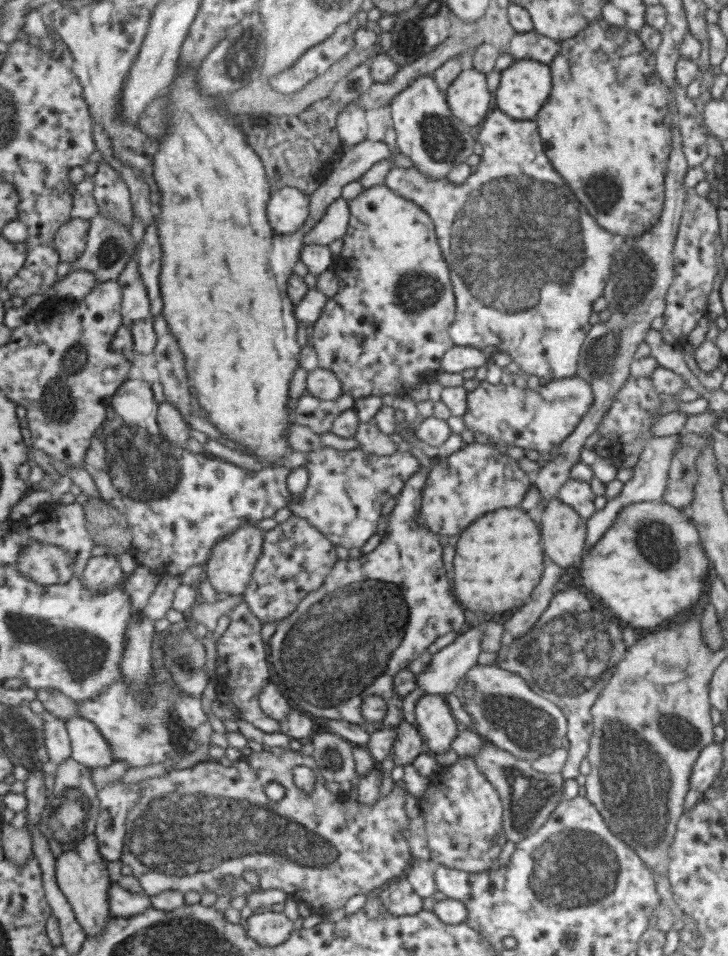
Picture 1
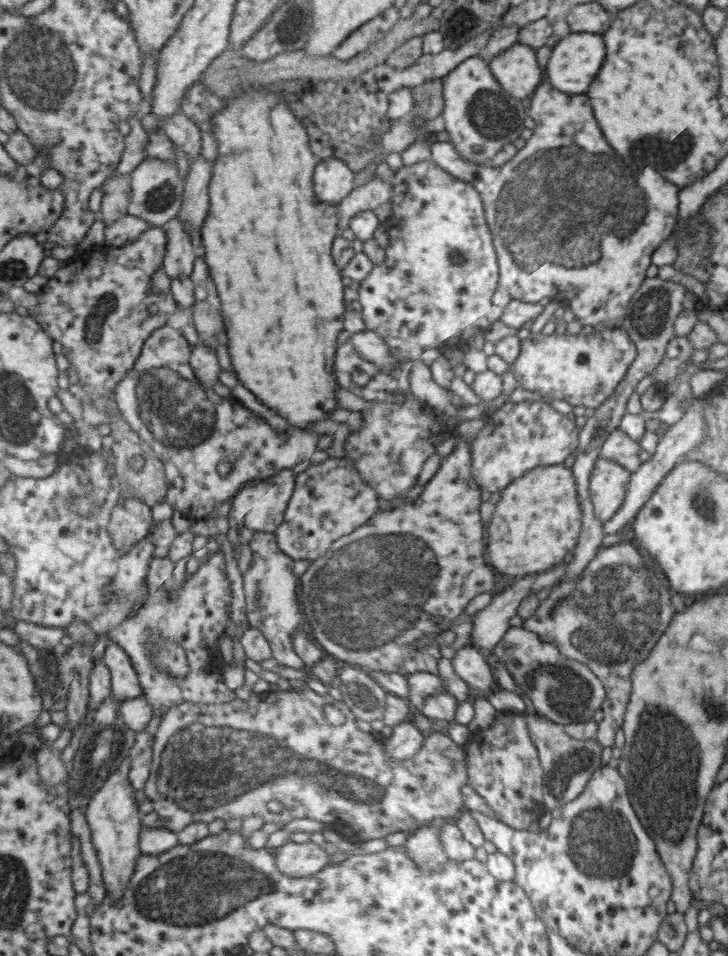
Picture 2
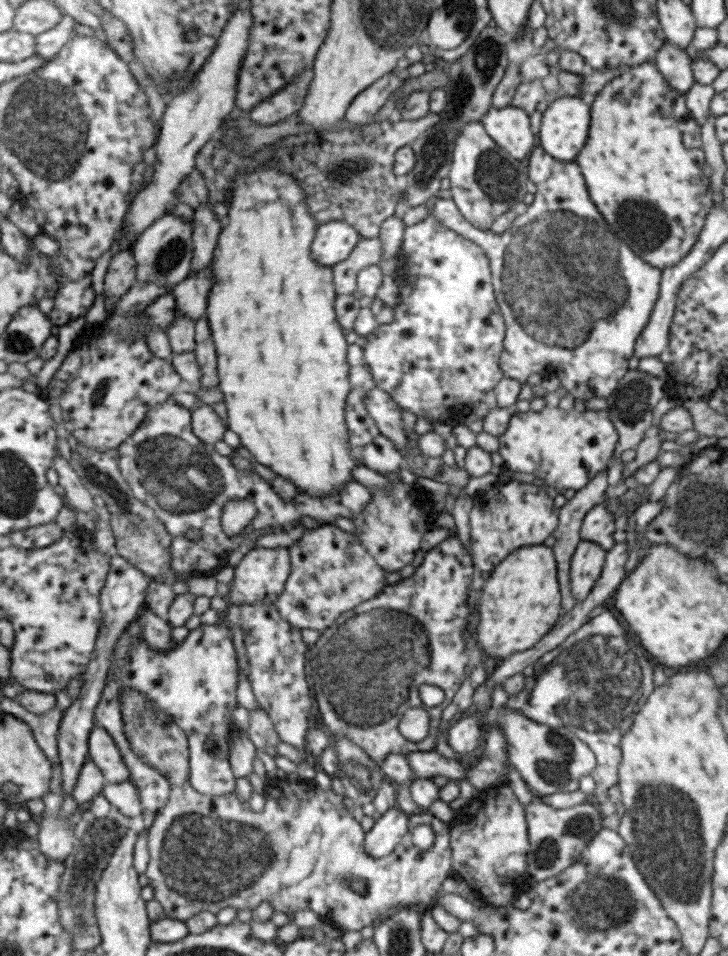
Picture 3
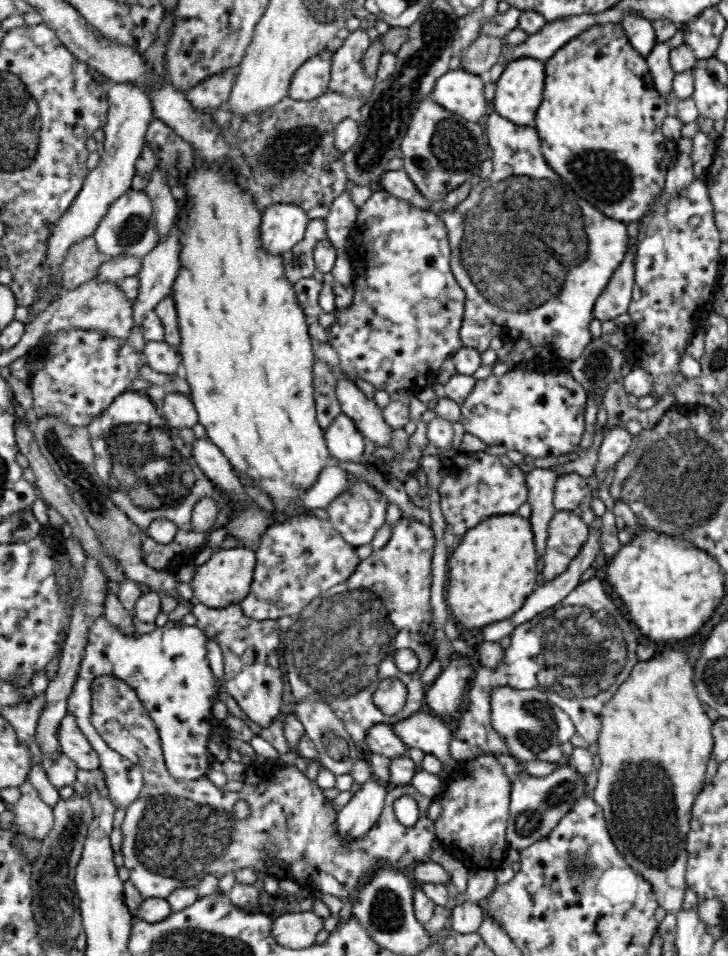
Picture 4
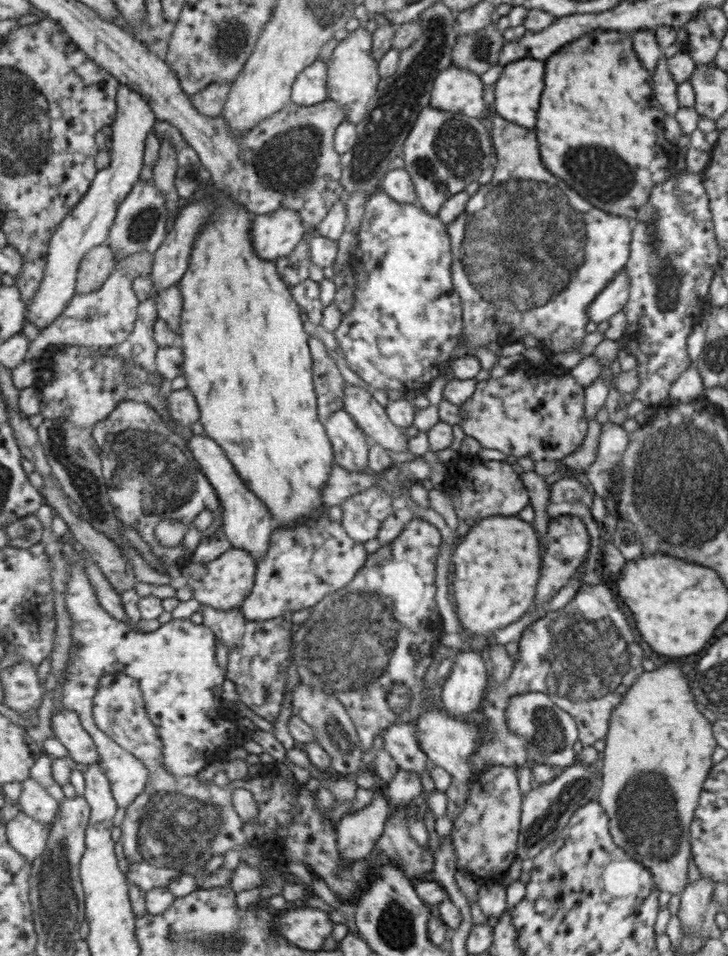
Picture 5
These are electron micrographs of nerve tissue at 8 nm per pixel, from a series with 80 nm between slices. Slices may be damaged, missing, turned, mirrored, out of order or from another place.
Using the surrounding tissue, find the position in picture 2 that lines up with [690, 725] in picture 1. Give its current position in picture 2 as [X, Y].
[724, 700]

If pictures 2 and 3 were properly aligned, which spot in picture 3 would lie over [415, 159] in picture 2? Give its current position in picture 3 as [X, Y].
[420, 215]

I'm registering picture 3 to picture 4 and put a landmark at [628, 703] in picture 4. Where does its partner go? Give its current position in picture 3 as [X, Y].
[651, 735]

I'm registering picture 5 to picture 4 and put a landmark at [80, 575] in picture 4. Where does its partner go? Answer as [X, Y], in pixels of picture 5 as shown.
[82, 579]

